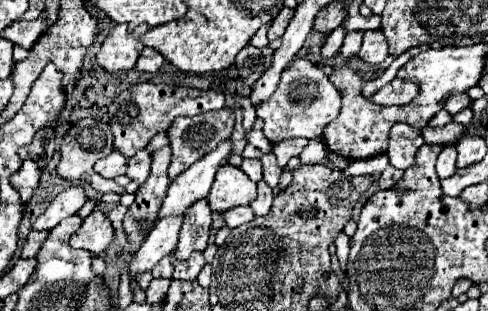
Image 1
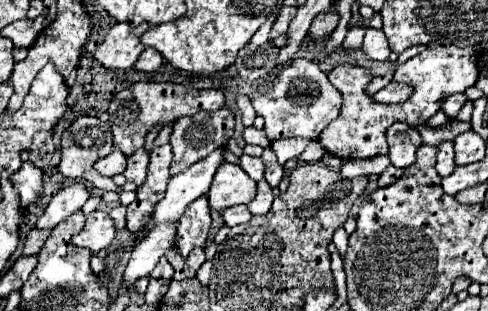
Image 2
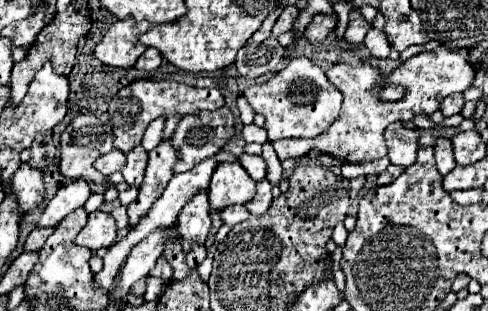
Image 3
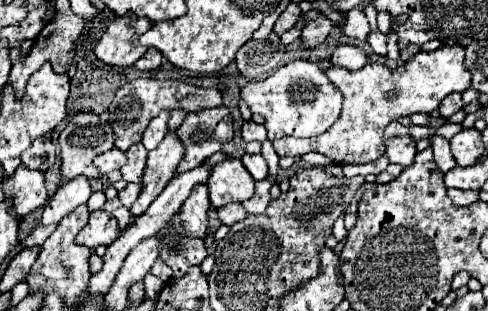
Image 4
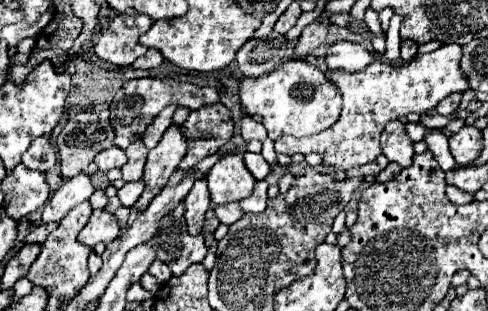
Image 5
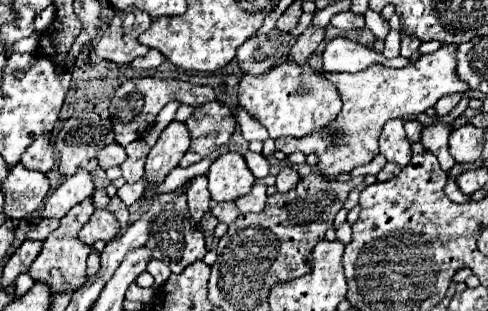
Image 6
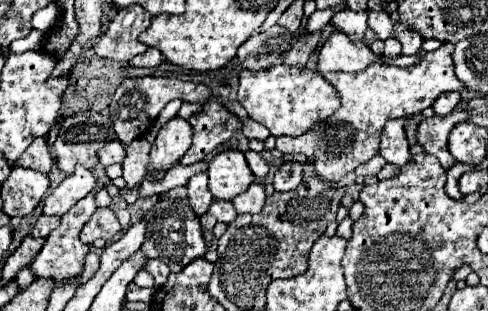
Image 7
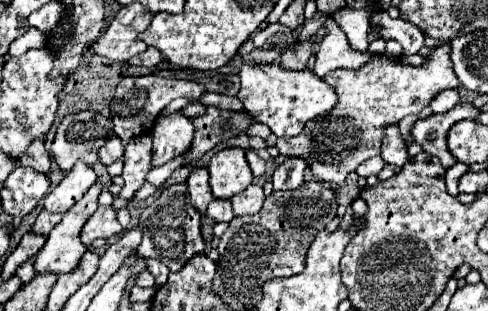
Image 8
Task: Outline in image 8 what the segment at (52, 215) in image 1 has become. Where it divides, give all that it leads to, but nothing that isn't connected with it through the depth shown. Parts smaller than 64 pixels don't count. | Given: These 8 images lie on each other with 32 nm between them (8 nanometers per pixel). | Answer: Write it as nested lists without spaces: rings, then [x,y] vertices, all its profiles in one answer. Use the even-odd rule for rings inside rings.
[[[76,162],[72,172],[68,172],[62,182],[44,198],[44,208],[50,212],[66,212],[70,210],[88,190],[88,186],[96,182],[96,172],[90,164]]]

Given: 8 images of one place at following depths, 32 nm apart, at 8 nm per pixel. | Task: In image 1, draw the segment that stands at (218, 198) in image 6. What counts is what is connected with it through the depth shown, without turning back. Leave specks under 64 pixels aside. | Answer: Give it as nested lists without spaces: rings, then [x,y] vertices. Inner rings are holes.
[[[226,164],[224,168],[218,168],[206,200],[212,210],[226,212],[228,208],[250,204],[254,198],[256,182],[248,180],[248,176],[244,176],[244,172],[238,166]]]

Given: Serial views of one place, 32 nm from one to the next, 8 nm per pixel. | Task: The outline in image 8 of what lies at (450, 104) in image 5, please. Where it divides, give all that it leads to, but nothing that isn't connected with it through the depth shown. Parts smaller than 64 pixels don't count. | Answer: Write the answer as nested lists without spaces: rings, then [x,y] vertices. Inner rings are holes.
[[[444,90],[444,92],[440,92],[438,96],[432,98],[430,108],[432,108],[434,114],[444,114],[444,112],[448,112],[454,104],[458,104],[458,100],[460,100],[458,90]]]

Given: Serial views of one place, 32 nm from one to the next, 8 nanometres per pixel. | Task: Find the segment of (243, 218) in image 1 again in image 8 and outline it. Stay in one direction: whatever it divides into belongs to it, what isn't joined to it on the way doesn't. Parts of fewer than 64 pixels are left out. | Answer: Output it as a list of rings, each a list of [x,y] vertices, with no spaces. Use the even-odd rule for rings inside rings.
[[[214,198],[206,212],[204,212],[208,218],[214,218],[216,222],[230,222],[234,218],[234,212],[232,212],[232,204],[230,200],[220,200],[220,198]]]

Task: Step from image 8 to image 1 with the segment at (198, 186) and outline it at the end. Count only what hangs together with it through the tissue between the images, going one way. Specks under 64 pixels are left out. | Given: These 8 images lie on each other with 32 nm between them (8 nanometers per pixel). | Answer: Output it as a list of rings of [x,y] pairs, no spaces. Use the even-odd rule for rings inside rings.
[[[202,198],[194,202],[182,222],[180,228],[180,240],[176,246],[176,256],[186,260],[194,250],[204,250],[208,242],[208,230],[210,230],[210,206]]]

